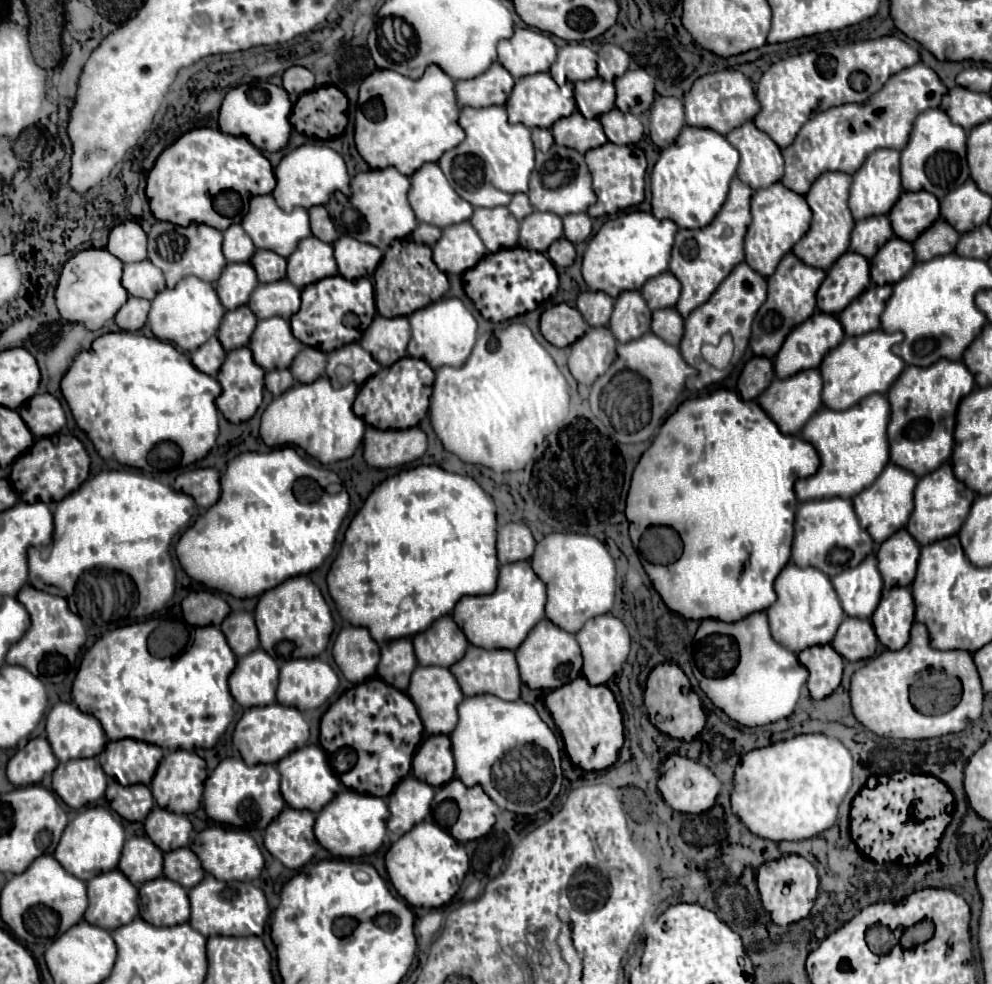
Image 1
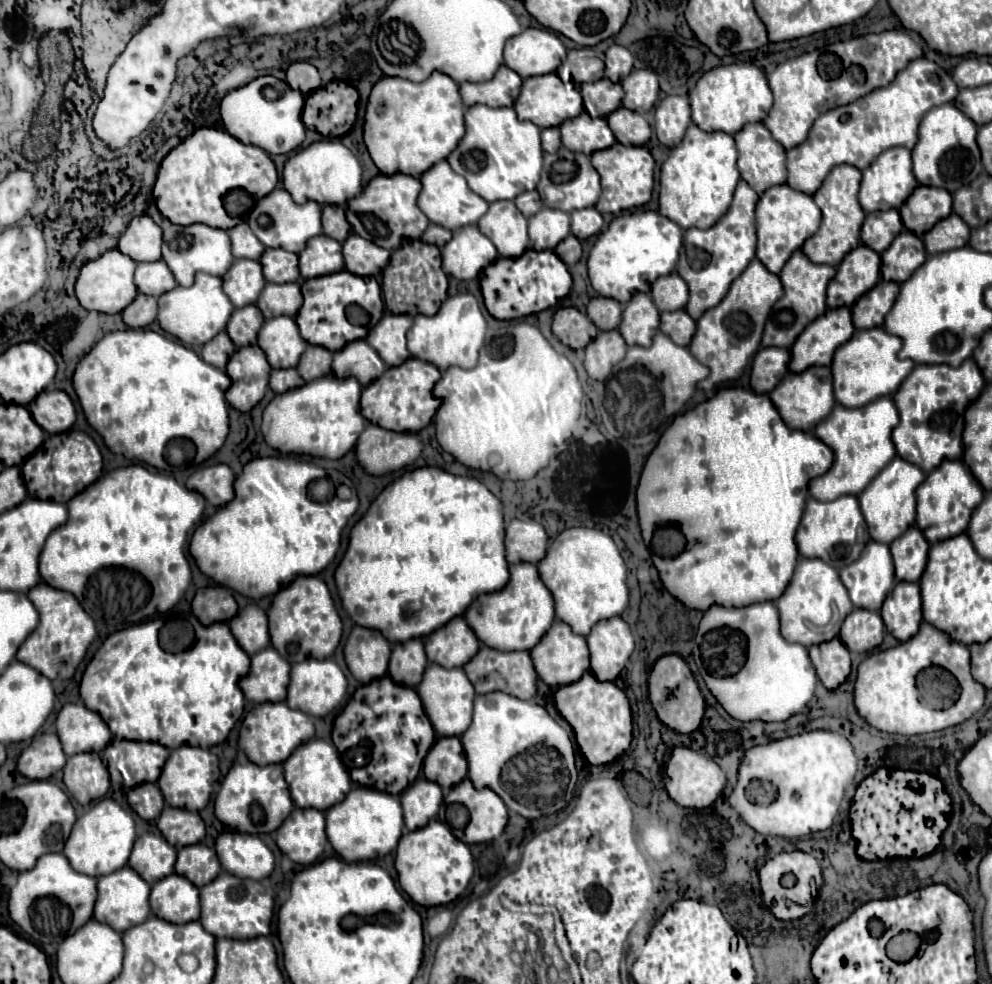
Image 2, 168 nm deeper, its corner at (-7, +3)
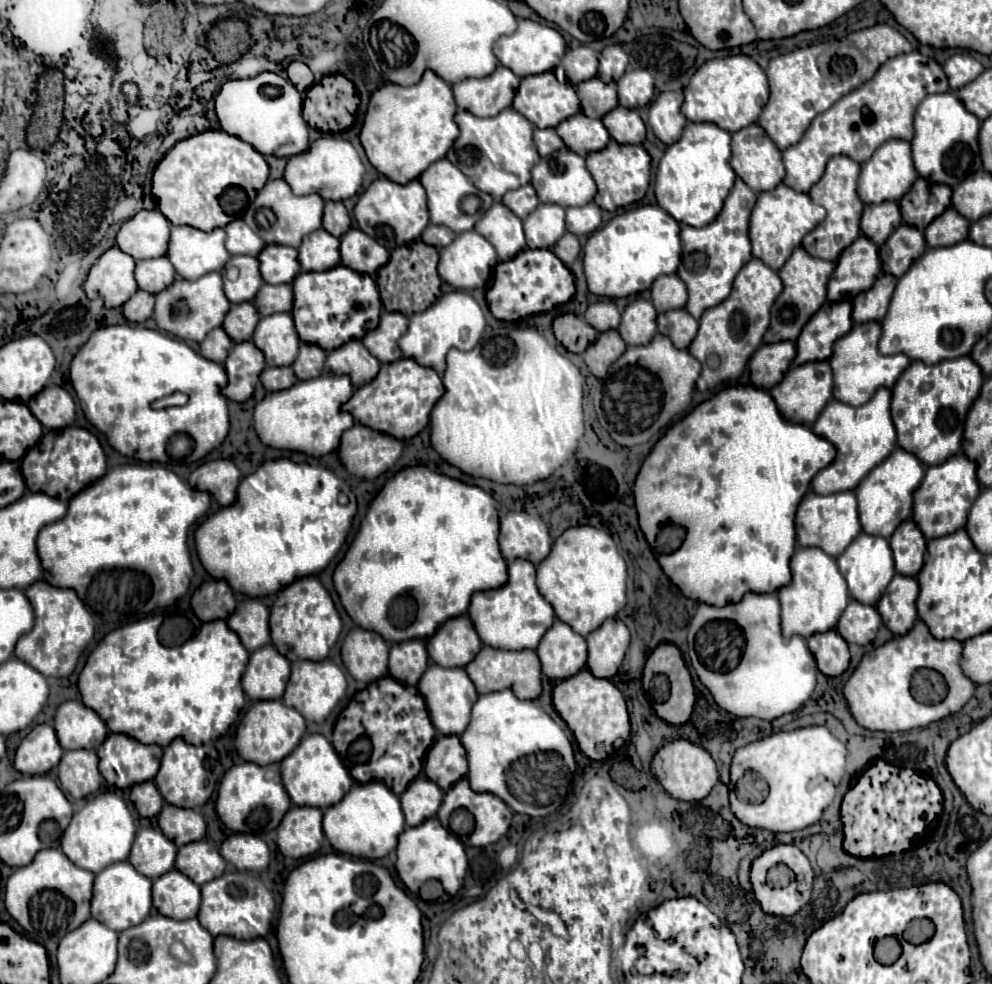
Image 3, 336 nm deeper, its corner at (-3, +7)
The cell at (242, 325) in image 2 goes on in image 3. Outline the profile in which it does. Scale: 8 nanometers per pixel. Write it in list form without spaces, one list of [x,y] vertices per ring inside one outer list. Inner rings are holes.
[[[242,302],[242,304],[230,306],[230,312],[226,314],[226,320],[224,320],[222,328],[226,330],[226,334],[234,342],[244,342],[244,340],[252,338],[258,320],[260,320],[260,314],[254,308],[254,304],[252,302]]]

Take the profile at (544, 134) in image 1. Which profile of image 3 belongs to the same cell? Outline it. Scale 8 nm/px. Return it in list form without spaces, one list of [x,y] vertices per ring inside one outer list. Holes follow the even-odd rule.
[[[534,128],[534,146],[538,150],[540,156],[548,156],[550,152],[556,152],[564,146],[564,142],[560,140],[560,136],[556,134],[554,128]]]

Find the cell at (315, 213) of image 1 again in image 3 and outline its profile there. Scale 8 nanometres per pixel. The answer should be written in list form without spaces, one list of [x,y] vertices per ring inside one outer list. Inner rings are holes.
[[[326,202],[326,208],[324,208],[324,228],[340,238],[344,232],[350,230],[350,216],[348,216],[348,210],[344,208],[342,202]]]

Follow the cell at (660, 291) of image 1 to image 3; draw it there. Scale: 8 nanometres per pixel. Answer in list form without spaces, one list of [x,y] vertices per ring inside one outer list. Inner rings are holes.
[[[676,274],[658,276],[658,280],[652,284],[652,302],[658,308],[658,312],[684,308],[686,300],[686,284],[682,284],[682,280]]]

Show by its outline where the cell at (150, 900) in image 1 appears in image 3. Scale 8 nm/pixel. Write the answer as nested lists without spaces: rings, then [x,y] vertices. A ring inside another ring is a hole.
[[[170,870],[154,880],[152,888],[154,908],[168,918],[188,920],[198,914],[200,886],[178,870]]]

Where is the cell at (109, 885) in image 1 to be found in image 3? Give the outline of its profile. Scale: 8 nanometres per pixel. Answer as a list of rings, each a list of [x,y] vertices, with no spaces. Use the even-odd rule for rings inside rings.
[[[124,860],[118,864],[110,864],[102,872],[96,874],[94,882],[94,898],[92,898],[92,918],[122,932],[126,928],[142,924],[142,920],[152,910],[152,880],[136,872],[136,868]]]

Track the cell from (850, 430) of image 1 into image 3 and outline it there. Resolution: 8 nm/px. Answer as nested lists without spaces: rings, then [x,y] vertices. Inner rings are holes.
[[[880,388],[870,398],[870,402],[858,408],[842,404],[838,400],[830,400],[826,408],[820,412],[812,430],[818,436],[830,440],[838,450],[834,462],[826,466],[822,472],[818,472],[818,476],[814,476],[812,480],[814,492],[830,494],[830,492],[854,490],[858,482],[870,472],[870,468],[876,468],[896,448],[896,432],[890,420],[890,390]]]

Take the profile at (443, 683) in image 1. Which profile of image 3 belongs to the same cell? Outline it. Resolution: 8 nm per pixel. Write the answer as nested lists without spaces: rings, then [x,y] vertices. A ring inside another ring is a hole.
[[[430,664],[428,670],[424,672],[422,680],[418,682],[418,690],[422,692],[422,696],[426,700],[432,724],[438,734],[460,736],[466,730],[466,726],[470,722],[470,710],[472,710],[474,702],[478,700],[478,692],[464,668],[442,668],[438,664]]]

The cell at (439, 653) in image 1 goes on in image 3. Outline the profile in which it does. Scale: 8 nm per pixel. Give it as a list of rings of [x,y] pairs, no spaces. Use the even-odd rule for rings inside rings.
[[[462,614],[446,620],[446,624],[426,640],[426,648],[432,662],[442,664],[444,668],[456,668],[474,660],[482,648],[482,640],[474,632],[472,620]]]

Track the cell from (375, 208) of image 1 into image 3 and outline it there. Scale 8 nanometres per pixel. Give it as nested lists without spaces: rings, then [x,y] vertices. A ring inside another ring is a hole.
[[[388,178],[374,180],[366,192],[356,202],[354,208],[358,228],[378,240],[388,250],[394,250],[402,244],[410,244],[420,240],[422,230],[428,226],[428,208],[426,208],[426,192],[418,180],[412,180],[406,186],[400,186]]]

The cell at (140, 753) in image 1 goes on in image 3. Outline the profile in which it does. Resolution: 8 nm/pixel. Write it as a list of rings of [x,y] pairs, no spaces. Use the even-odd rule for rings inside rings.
[[[114,734],[114,750],[134,784],[152,780],[156,776],[162,758],[160,746],[148,746],[126,734]]]

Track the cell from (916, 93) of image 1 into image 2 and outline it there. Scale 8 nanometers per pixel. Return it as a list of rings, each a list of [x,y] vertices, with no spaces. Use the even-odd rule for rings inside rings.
[[[926,58],[912,60],[886,88],[878,88],[846,106],[832,108],[818,116],[808,138],[800,146],[788,150],[788,186],[804,194],[814,194],[822,186],[826,174],[838,164],[864,170],[886,148],[914,148],[922,116],[938,104],[954,102],[956,94],[958,86],[936,62]]]

